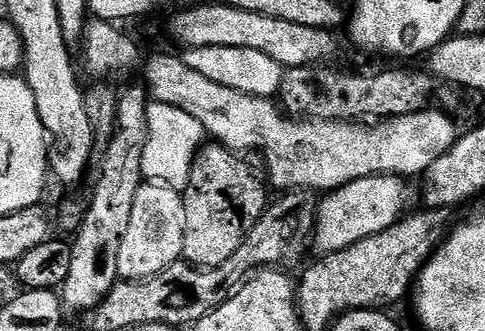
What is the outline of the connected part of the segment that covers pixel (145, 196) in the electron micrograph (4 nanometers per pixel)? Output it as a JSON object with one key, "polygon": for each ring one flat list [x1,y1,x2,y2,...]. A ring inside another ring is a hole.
{"polygon":[[145,179,134,196,134,210,130,212,130,226,118,249,120,279,145,279,160,275,162,269,181,262,184,254,186,205,181,191,166,181]]}

